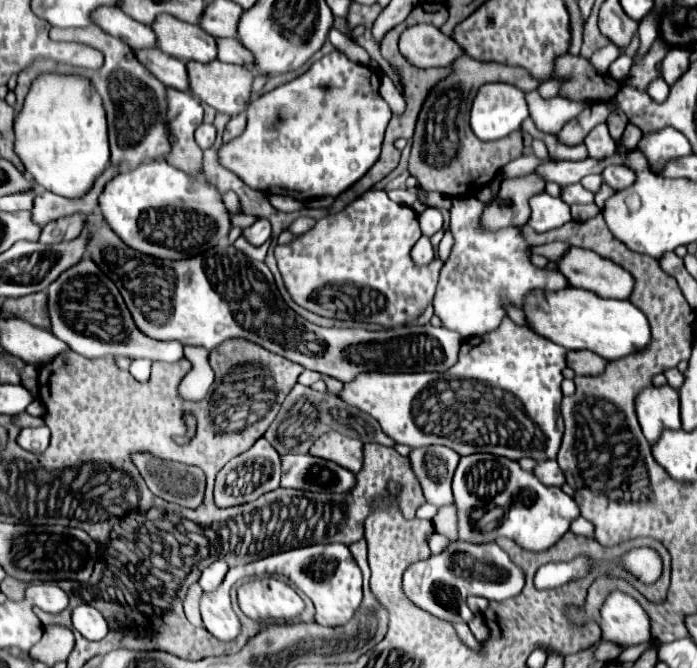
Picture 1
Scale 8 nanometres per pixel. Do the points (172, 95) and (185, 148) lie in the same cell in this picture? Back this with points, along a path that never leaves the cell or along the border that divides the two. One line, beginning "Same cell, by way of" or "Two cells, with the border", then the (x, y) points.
Same cell, by way of (188, 105)

